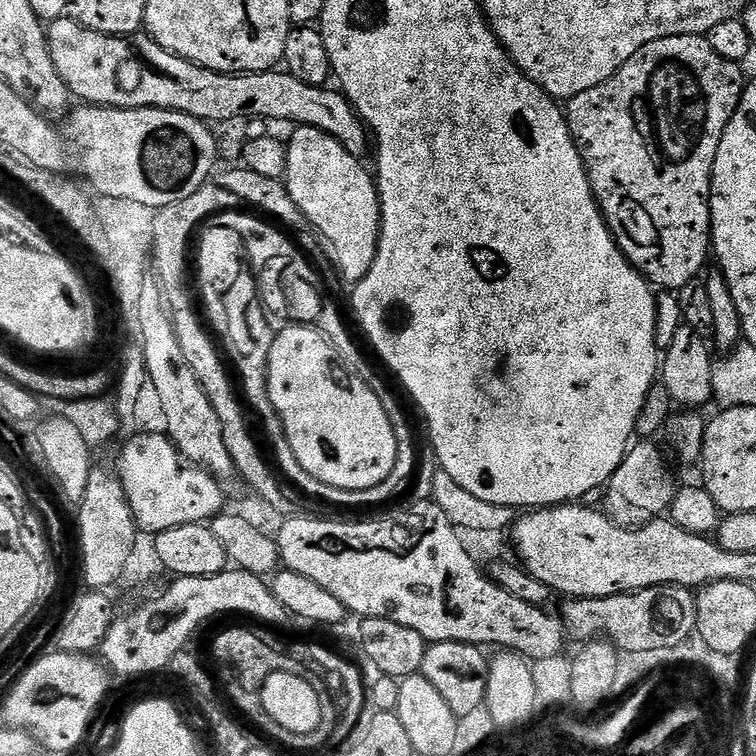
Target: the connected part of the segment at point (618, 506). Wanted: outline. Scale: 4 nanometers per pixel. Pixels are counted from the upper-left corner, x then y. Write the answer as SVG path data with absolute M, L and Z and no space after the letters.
M650 440L638 443L629 447L629 452L608 481L604 492L607 513L624 527L640 527L667 513L676 491L676 483L659 448Z

